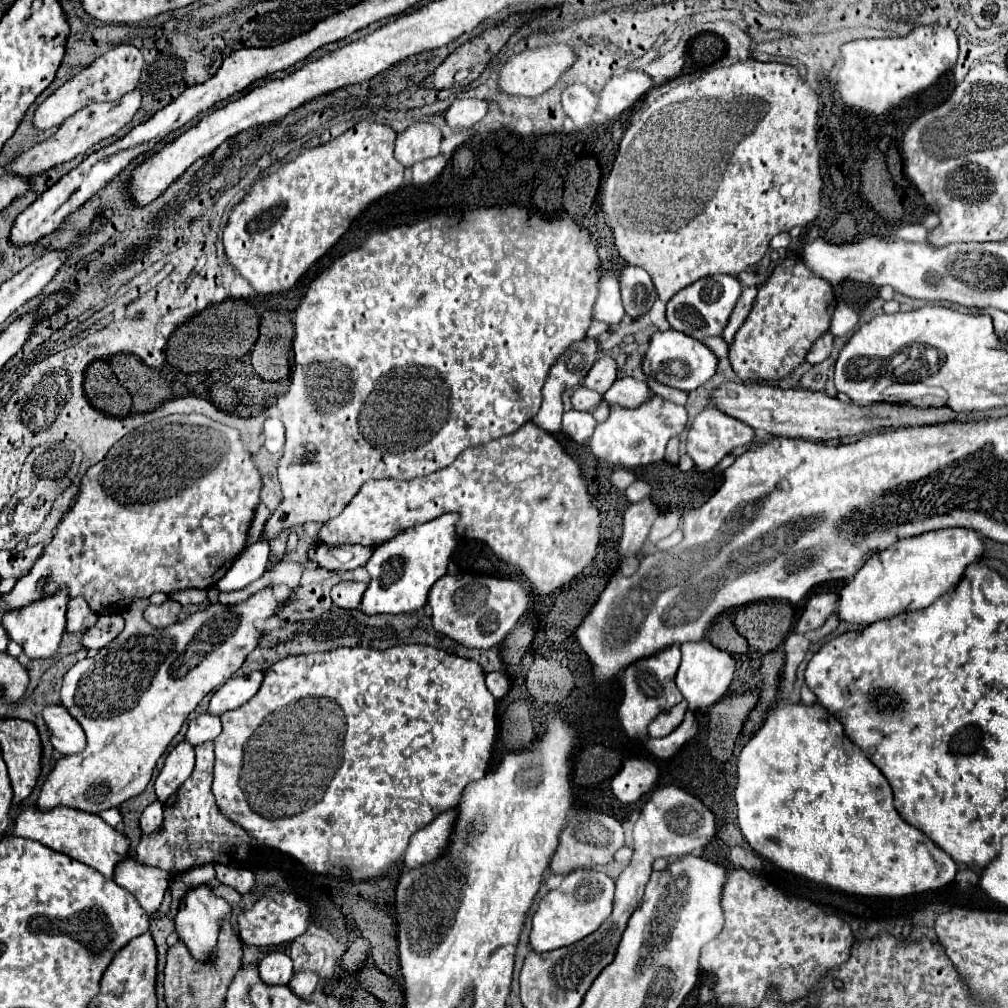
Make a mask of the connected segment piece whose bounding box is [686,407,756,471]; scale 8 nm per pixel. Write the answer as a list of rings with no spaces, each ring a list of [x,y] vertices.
[[[706,407],[692,423],[690,431],[688,431],[688,439],[686,439],[686,453],[692,457],[694,465],[698,471],[710,471],[714,469],[732,449],[746,445],[754,439],[754,429],[744,425],[742,421],[734,421],[732,417],[720,413],[718,409]]]

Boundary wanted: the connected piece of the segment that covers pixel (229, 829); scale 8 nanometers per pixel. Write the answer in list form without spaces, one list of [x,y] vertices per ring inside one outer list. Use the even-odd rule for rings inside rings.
[[[202,743],[196,747],[196,765],[186,783],[180,785],[176,795],[164,805],[164,823],[160,833],[144,835],[136,857],[144,865],[168,869],[172,873],[184,873],[196,865],[222,863],[222,857],[234,855],[234,863],[242,863],[250,855],[248,833],[226,819],[212,795],[212,767],[214,767],[214,743]]]

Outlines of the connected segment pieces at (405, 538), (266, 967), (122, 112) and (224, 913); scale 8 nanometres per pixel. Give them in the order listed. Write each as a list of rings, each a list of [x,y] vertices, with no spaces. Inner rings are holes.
[[[454,513],[440,515],[436,521],[410,527],[404,533],[396,535],[392,541],[378,545],[366,565],[372,581],[364,593],[360,611],[366,615],[378,615],[378,613],[398,615],[422,609],[430,587],[442,575],[446,575],[446,567],[456,549],[456,539],[458,539],[454,533],[456,521],[458,515]]]
[[[280,951],[268,953],[258,963],[258,969],[260,969],[260,977],[270,985],[286,985],[294,975],[292,959],[286,953],[280,953]]]
[[[132,91],[112,103],[92,103],[92,105],[80,109],[78,113],[74,113],[72,117],[68,117],[50,139],[20,153],[12,163],[6,165],[6,173],[20,175],[20,177],[38,177],[38,175],[50,171],[52,167],[62,165],[62,163],[74,159],[76,155],[86,153],[98,141],[114,135],[118,129],[122,129],[126,123],[130,123],[130,119],[134,117],[134,113],[138,109],[140,109],[140,91]]]
[[[198,885],[198,887],[192,887],[190,891],[186,891],[186,895],[180,899],[174,921],[176,921],[178,937],[180,937],[180,941],[184,941],[188,945],[190,953],[196,959],[212,959],[212,955],[216,951],[220,921],[228,919],[228,917],[230,917],[230,905],[222,897],[214,895],[210,885]]]

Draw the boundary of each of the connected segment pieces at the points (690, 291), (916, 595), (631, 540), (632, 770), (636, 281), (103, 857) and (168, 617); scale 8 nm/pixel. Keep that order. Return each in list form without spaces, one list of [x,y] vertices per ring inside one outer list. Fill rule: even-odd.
[[[712,275],[704,277],[682,291],[678,291],[668,303],[666,303],[666,319],[672,325],[672,329],[682,331],[690,337],[696,337],[704,341],[710,335],[720,335],[720,329],[728,323],[728,317],[742,293],[742,287],[736,277],[732,275]]]
[[[940,529],[898,541],[884,553],[874,553],[874,557],[858,569],[854,579],[846,583],[840,591],[836,615],[846,623],[870,625],[904,611],[924,609],[942,593],[956,587],[964,569],[982,553],[982,549],[984,545],[978,535],[968,529]]]
[[[650,499],[632,503],[624,513],[624,535],[620,541],[620,557],[636,557],[642,549],[650,527],[656,519],[656,507]]]
[[[626,759],[620,773],[612,779],[612,793],[622,803],[634,803],[658,783],[658,769],[650,759]]]
[[[628,265],[620,275],[620,291],[624,309],[632,319],[648,313],[658,297],[650,275],[642,267],[632,265]]]
[[[22,805],[18,817],[14,819],[12,827],[4,835],[38,841],[38,843],[42,843],[42,845],[46,845],[58,853],[64,853],[76,861],[82,861],[82,863],[94,867],[104,877],[112,877],[116,863],[122,861],[124,857],[128,857],[128,837],[124,833],[106,825],[94,813],[84,813],[84,811],[66,807],[66,805],[54,807],[50,811],[42,811],[38,807]]]
[[[168,599],[162,605],[148,605],[144,611],[144,619],[154,627],[168,627],[178,621],[180,611],[182,607],[176,601]]]

